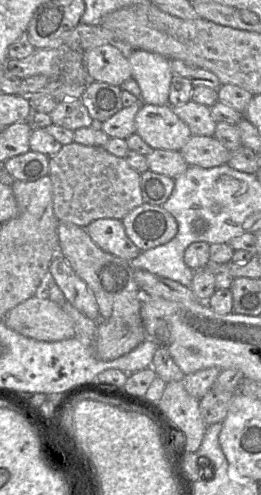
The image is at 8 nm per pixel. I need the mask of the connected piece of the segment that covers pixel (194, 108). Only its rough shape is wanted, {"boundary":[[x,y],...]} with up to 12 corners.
{"boundary":[[189,101],[173,107],[194,136],[214,136],[210,107]]}

